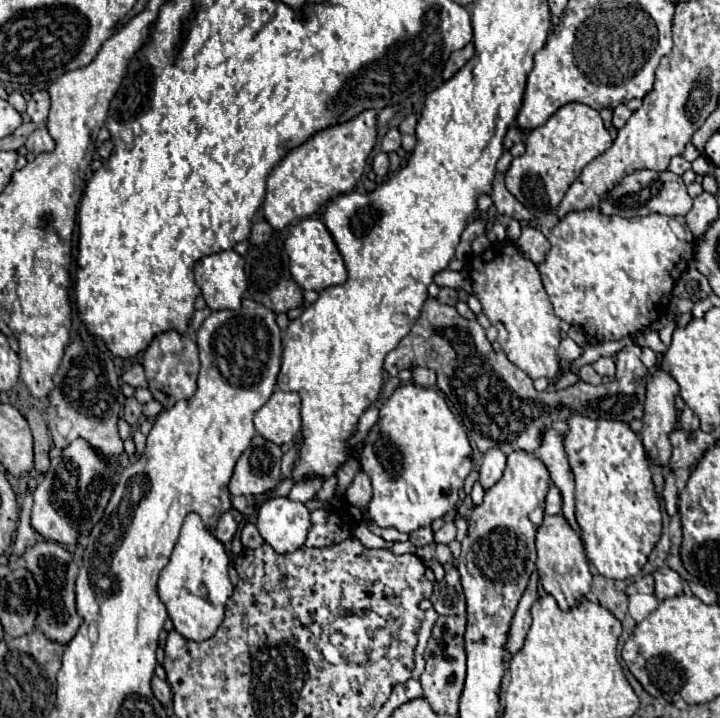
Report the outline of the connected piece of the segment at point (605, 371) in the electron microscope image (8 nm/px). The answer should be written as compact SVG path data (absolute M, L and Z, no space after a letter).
M599 358L597 362L593 362L593 368L601 376L615 376L615 360L613 358Z

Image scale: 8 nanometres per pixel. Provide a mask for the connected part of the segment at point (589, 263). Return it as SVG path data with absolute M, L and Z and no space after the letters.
M597 210L569 212L549 230L547 240L551 248L545 254L543 264L537 264L537 268L555 314L571 326L581 326L585 334L589 334L597 342L623 340L629 334L635 334L665 316L673 284L693 260L695 246L695 238L689 232L683 216L667 218L665 214L649 214L619 218L605 216Z

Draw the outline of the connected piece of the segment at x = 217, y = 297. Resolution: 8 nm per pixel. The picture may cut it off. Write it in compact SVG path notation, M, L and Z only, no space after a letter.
M223 250L197 260L195 280L211 310L237 310L247 290L243 258L235 250Z

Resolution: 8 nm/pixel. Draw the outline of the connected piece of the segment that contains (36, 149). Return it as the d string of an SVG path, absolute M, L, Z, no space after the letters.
M39 126L29 138L27 138L27 144L25 148L33 154L41 154L41 152L51 152L55 148L55 140L49 136L47 128L45 126Z

